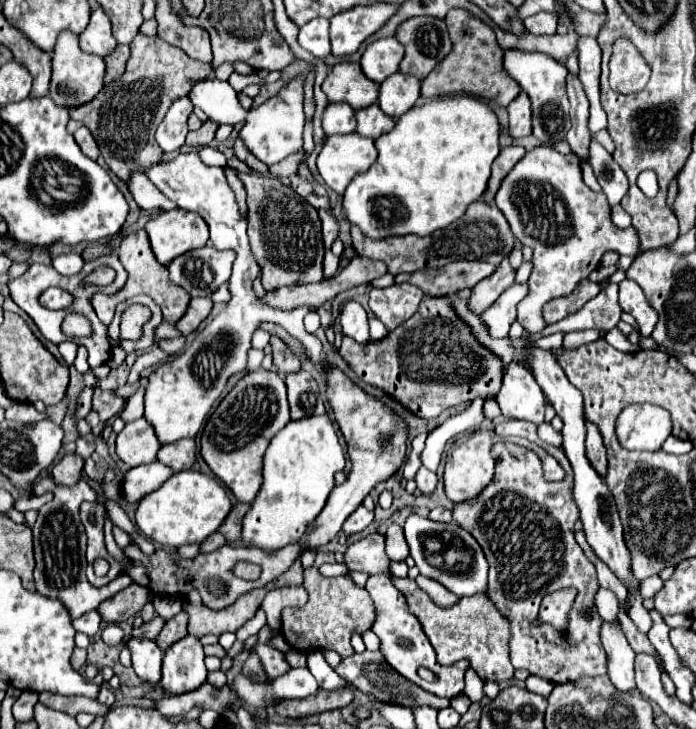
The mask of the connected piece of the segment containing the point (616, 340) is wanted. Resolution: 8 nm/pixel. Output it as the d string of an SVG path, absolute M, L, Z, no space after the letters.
M609 329L603 339L605 339L609 345L613 345L615 349L621 349L621 351L637 351L637 349L639 349L639 345L631 345L631 343L627 341L627 337L625 337L619 329Z

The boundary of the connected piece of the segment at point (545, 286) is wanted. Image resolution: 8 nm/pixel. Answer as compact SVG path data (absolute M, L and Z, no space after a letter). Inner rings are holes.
M539 145L507 173L495 195L495 205L507 217L513 235L533 249L533 271L529 277L529 293L517 305L517 321L527 333L541 333L545 321L541 315L543 303L569 295L581 279L587 279L597 269L605 251L617 251L619 255L639 255L637 231L633 227L619 229L609 217L609 203L603 193L591 191L581 179L579 159L569 153L561 155L553 147ZM553 193L563 195L565 209L571 221L571 237L553 243Z

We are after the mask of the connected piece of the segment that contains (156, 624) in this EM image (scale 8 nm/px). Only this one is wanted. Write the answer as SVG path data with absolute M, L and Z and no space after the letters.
M153 617L149 623L143 623L139 629L133 629L133 637L147 637L147 639L155 639L159 635L159 631L163 629L165 619L163 617Z

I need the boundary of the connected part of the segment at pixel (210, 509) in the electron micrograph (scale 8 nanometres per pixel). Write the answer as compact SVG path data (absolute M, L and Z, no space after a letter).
M187 469L173 473L157 491L143 497L139 501L135 519L137 519L137 529L147 539L153 539L155 543L167 547L181 547L187 543L205 541L225 521L231 507L233 503L227 495L227 489L217 479Z

